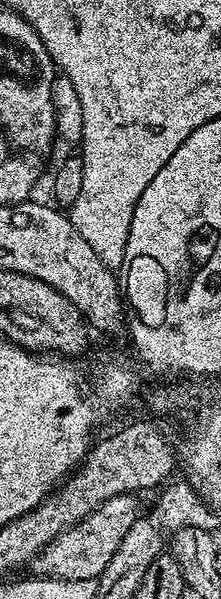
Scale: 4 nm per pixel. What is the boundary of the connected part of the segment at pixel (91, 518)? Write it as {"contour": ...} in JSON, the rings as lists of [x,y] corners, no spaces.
{"contour":[[[122,493],[105,503],[101,503],[87,517],[81,518],[76,525],[71,525],[58,533],[47,544],[41,553],[34,558],[34,572],[44,577],[54,577],[57,581],[95,581],[109,567],[113,551],[121,545],[121,539],[129,527],[133,527],[135,518],[140,516],[141,509],[136,498],[129,493]]]}

